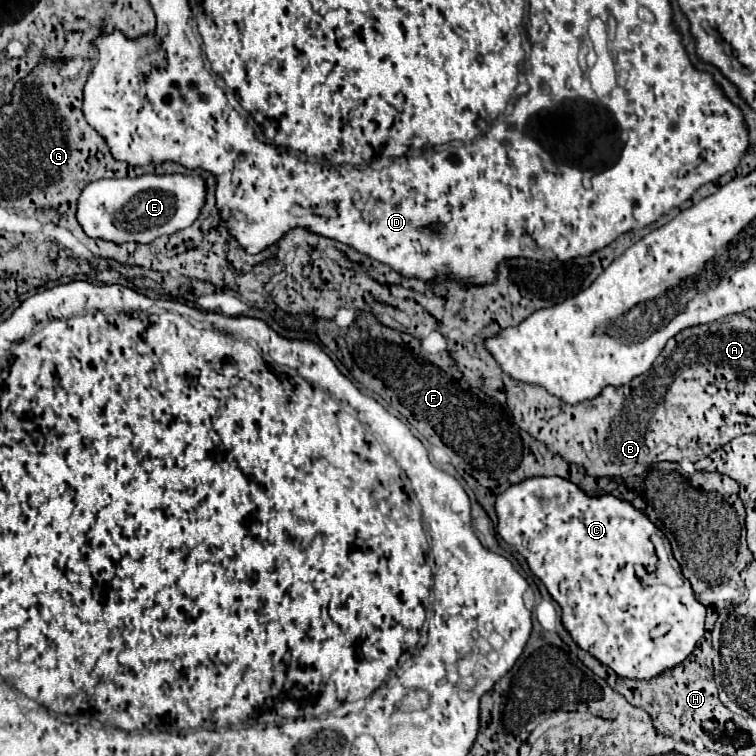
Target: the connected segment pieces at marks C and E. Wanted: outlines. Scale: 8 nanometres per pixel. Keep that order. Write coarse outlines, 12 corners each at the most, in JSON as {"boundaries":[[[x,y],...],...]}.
{"boundaries":[[[559,476],[499,494],[497,534],[583,650],[623,678],[675,668],[705,606],[655,526]],[[101,178],[75,218],[89,238],[149,244],[191,226],[205,180]]]}

